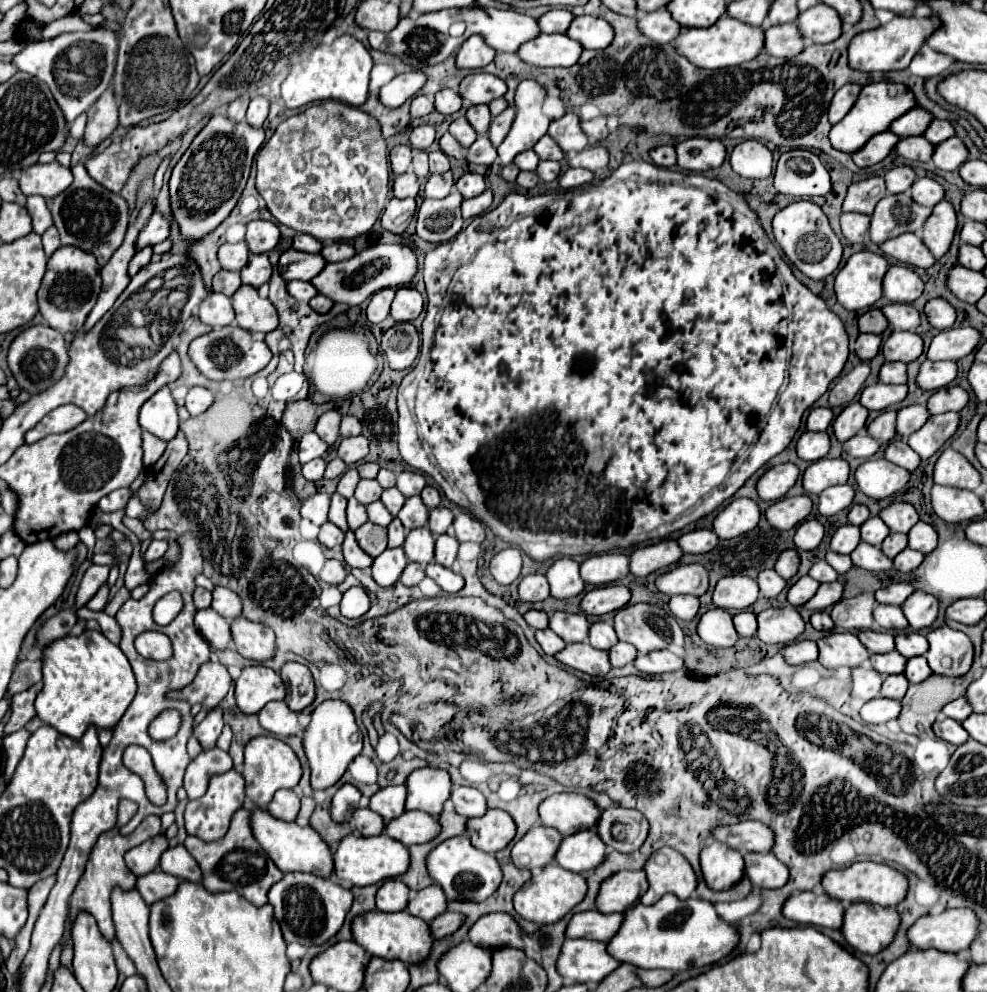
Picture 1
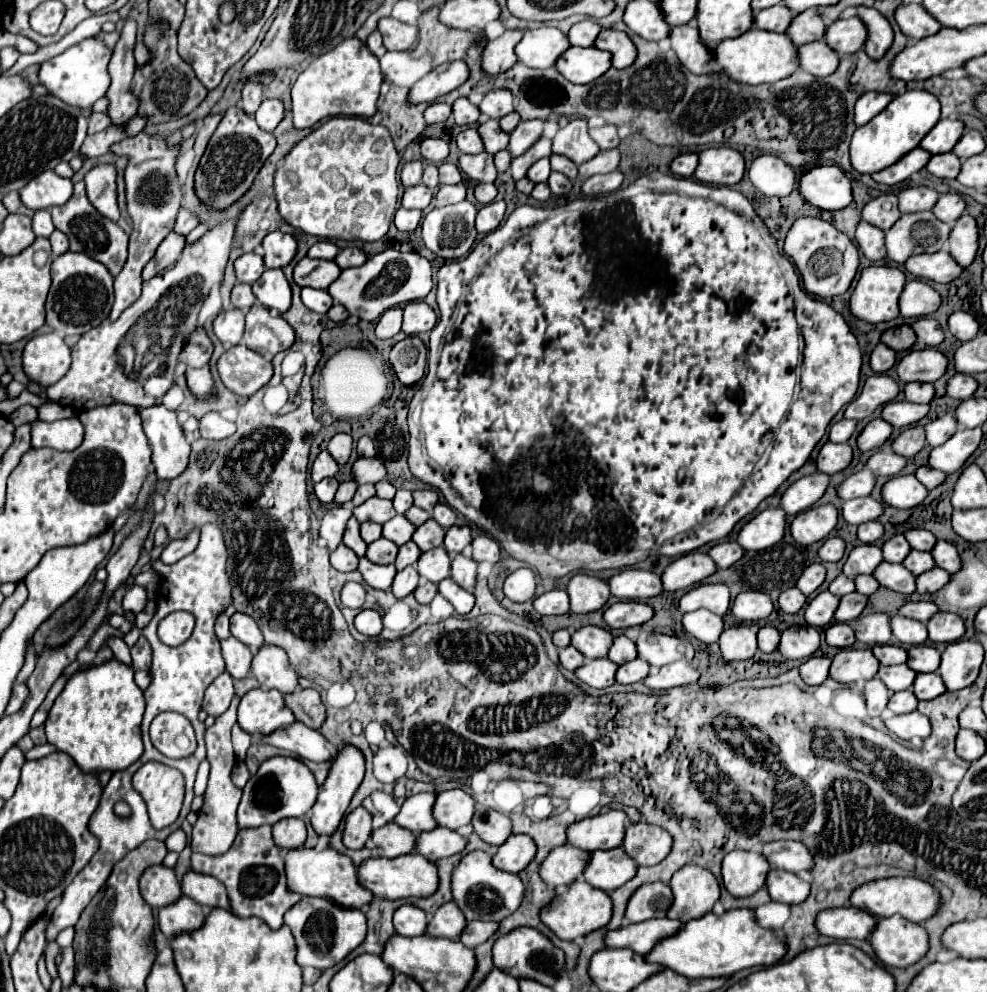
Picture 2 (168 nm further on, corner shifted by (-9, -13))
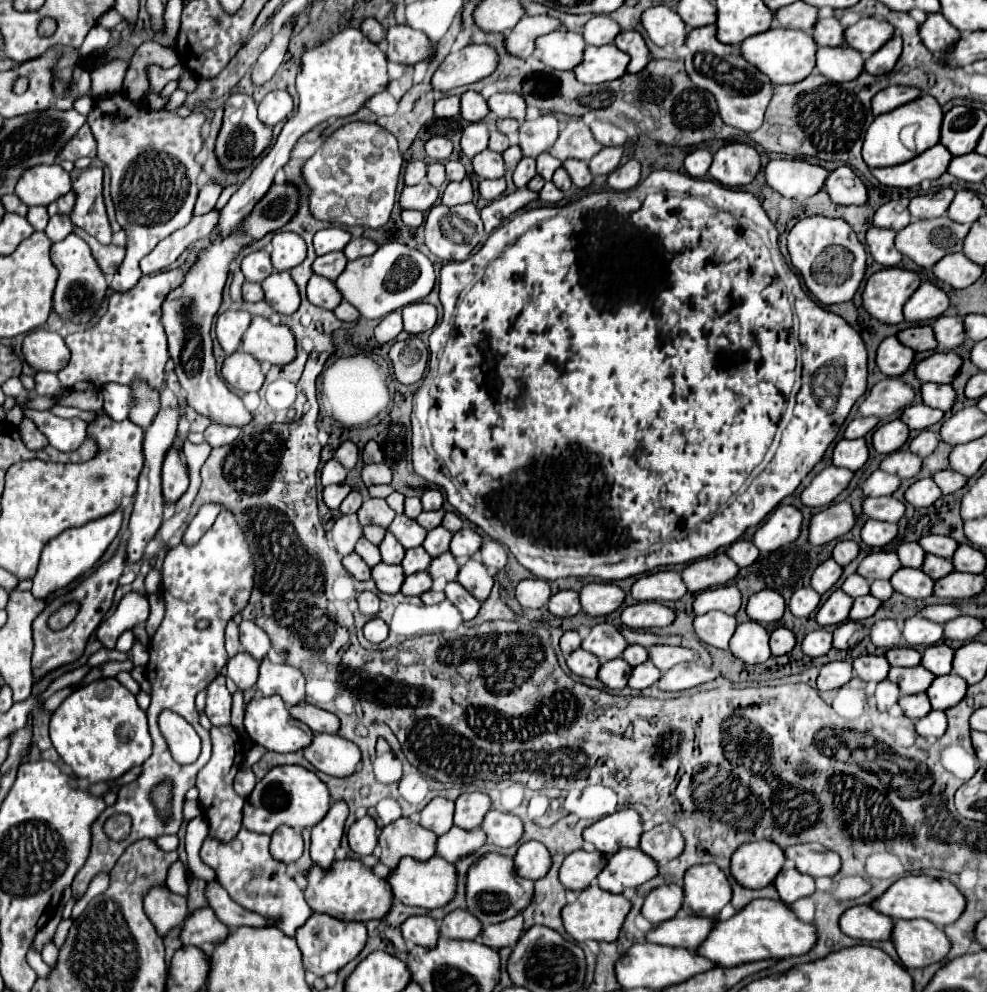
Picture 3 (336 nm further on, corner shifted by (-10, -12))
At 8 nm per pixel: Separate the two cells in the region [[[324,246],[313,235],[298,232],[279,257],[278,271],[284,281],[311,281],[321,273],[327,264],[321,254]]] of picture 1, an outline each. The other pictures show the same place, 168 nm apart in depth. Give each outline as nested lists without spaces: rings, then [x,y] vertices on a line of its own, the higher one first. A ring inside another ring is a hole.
[[[298,232],[289,243],[289,247],[291,248],[313,254],[321,253],[324,246],[325,244],[322,243],[322,240],[318,240],[313,235],[302,232]]]
[[[289,246],[281,254],[278,271],[286,282],[293,280],[311,281],[323,271],[327,264],[321,253],[308,253]]]

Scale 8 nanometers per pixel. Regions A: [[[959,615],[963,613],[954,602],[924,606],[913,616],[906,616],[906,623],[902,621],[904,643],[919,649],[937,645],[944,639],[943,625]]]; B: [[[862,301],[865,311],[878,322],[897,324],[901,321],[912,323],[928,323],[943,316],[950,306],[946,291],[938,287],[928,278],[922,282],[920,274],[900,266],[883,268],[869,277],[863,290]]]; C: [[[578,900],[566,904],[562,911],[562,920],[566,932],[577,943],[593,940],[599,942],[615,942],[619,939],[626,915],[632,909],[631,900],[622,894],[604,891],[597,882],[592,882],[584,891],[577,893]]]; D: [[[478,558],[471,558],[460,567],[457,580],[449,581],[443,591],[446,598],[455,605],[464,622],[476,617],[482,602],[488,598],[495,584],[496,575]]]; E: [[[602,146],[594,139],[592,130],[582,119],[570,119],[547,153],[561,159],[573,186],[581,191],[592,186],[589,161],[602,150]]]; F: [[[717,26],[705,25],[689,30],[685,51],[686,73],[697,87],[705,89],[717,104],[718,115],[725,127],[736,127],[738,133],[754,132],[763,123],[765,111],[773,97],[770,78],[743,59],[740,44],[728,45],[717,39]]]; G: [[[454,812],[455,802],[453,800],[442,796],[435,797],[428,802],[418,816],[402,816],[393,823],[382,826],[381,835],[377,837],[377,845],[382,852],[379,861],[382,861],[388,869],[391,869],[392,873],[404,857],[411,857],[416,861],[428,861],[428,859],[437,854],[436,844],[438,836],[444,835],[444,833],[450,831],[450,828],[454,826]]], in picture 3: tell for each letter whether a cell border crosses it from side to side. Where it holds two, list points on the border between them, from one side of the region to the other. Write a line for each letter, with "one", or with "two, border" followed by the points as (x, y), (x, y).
A: two, border (916, 612), (933, 622), (938, 622), (942, 626)
B: two, border (923, 282), (909, 296), (902, 308), (905, 319)
C: one
D: two, border (457, 580), (468, 591), (480, 604)
E: two, border (562, 161), (565, 158), (571, 157), (588, 162)
F: one
G: two, border (418, 816), (418, 821), (437, 836)

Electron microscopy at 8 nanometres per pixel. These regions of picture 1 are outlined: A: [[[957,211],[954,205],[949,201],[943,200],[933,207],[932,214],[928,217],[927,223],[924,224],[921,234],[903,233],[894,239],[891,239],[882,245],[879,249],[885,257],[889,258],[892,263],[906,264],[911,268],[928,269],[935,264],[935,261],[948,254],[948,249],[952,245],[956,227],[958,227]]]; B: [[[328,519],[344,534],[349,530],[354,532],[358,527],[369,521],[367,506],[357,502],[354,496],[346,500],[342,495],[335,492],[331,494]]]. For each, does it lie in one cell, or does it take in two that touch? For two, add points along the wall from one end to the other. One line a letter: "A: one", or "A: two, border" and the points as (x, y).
A: two, border (920, 235), (923, 243), (936, 259)
B: two, border (347, 500), (346, 522), (349, 529)

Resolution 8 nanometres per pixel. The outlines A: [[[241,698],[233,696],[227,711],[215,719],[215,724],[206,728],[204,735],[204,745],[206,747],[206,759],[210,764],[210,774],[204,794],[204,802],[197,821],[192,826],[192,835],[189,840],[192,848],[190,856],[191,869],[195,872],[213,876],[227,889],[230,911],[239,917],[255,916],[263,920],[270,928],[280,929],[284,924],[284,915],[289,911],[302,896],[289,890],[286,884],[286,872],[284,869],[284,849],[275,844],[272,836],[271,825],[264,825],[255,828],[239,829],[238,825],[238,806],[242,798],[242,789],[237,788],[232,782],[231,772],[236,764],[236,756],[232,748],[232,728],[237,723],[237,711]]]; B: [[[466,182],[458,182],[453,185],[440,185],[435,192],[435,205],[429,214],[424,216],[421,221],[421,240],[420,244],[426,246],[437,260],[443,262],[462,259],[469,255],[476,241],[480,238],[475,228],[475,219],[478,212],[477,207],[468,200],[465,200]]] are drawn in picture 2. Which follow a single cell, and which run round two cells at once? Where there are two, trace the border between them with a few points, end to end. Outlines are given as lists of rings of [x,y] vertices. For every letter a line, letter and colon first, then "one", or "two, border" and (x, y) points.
A: two, border (240, 829), (236, 833), (232, 844), (223, 853), (216, 855), (200, 852), (192, 853)
B: two, border (464, 200), (450, 204), (436, 207)

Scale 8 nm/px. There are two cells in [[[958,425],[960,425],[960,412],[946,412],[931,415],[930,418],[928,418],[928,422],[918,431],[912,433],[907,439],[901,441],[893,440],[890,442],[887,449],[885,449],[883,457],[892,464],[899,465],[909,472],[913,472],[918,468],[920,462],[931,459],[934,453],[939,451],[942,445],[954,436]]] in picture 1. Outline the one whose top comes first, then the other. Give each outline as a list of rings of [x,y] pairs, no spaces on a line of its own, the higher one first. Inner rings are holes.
[[[960,412],[931,415],[928,422],[906,440],[910,448],[927,461],[951,439],[960,425]]]
[[[906,439],[890,442],[887,449],[885,449],[883,457],[892,464],[907,469],[909,472],[916,470],[920,462],[923,461],[920,455],[910,448]]]

